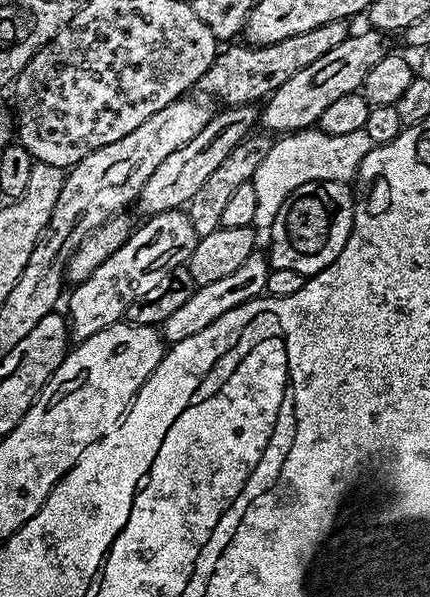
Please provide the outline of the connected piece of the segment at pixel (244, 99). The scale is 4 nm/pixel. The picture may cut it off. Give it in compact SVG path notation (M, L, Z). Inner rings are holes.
M348 20L323 23L311 31L288 37L268 47L254 47L248 43L230 44L218 52L211 67L201 76L200 88L214 93L222 101L220 104L225 107L251 103L257 99L255 97L264 98L279 88L288 77L303 71L303 67L315 63L315 59L327 55L331 47L339 47L339 43L346 41L351 35L349 24ZM273 69L277 70L273 73Z

